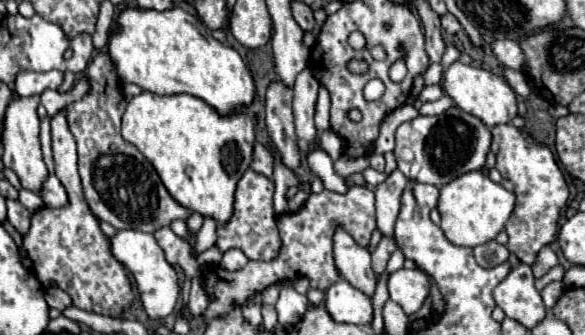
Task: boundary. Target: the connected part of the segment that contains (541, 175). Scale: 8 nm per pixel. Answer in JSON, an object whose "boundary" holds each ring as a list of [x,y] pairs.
{"boundary":[[[501,124],[491,128],[493,144],[491,152],[495,154],[495,168],[503,176],[503,186],[515,194],[515,208],[511,218],[507,220],[507,234],[509,242],[507,248],[513,252],[521,262],[533,264],[535,254],[541,246],[547,246],[557,236],[557,220],[561,208],[567,204],[569,190],[567,182],[555,162],[553,152],[545,146],[535,142],[525,130],[515,128],[513,124]]]}

